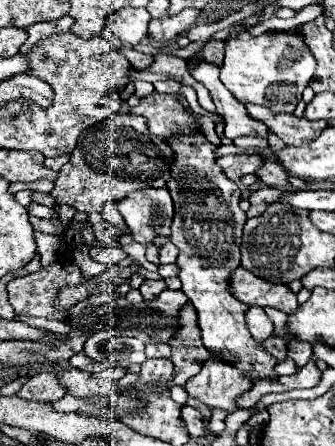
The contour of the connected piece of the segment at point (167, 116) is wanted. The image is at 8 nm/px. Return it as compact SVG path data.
M153 92L151 96L141 98L139 106L129 108L131 114L139 114L143 118L147 118L147 130L155 136L175 136L175 132L191 132L191 128L199 128L199 124L195 122L195 118L177 102L177 94L159 94Z

